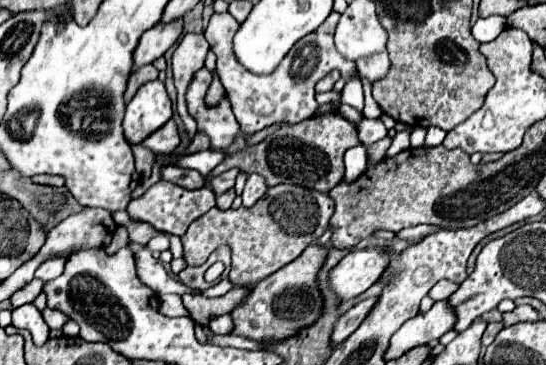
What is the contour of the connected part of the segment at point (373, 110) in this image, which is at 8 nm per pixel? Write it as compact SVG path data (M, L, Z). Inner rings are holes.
M359 75L362 84L363 84L363 90L364 90L364 109L363 114L365 118L369 119L377 119L382 115L382 110L379 107L379 105L376 103L374 98L372 97L372 86L371 83L363 78L361 75Z

